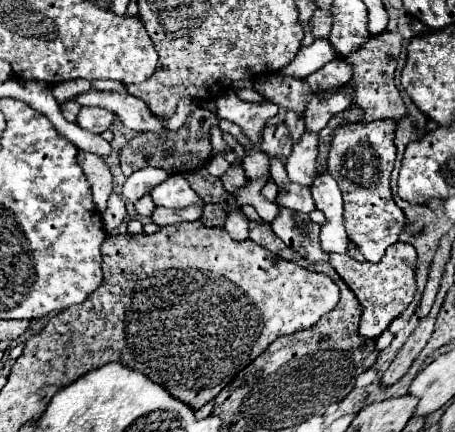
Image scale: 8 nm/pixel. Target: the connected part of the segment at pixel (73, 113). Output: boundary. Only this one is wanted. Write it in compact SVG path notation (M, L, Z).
M68 100L68 102L60 104L60 112L62 112L62 116L64 116L68 122L76 122L78 110L80 110L80 106L78 106L74 100Z

